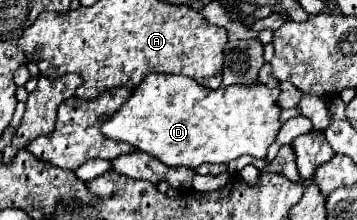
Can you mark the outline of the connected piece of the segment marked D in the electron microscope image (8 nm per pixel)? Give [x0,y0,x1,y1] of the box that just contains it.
[102,73,282,169]

